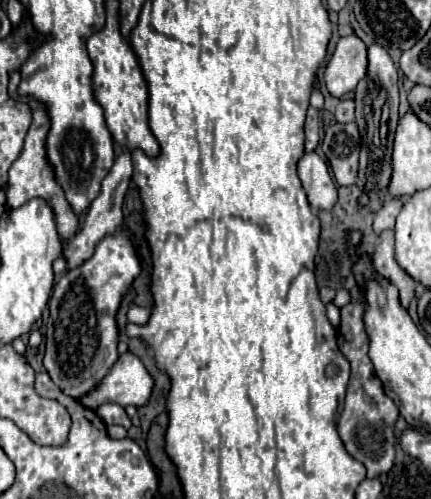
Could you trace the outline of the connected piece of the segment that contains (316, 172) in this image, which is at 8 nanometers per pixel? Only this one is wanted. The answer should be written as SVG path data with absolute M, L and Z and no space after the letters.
M304 154L298 162L298 176L302 180L302 188L306 190L308 202L314 210L332 210L338 194L336 184L330 176L328 164L316 154Z

